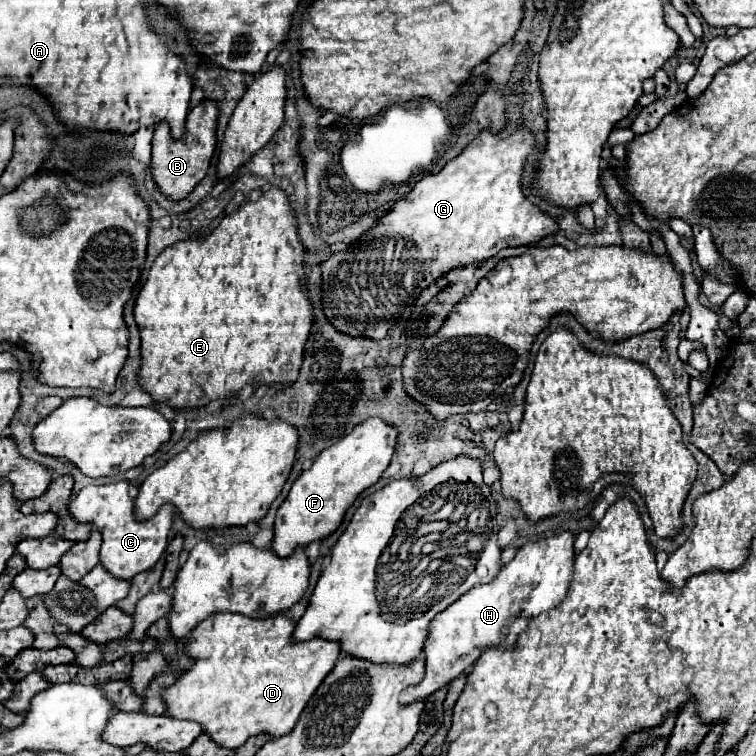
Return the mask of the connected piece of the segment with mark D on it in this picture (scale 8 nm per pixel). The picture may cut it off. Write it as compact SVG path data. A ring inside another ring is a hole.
M216 613L216 615L210 615L186 639L186 655L194 659L194 665L188 671L184 671L176 679L176 683L170 685L170 687L166 687L164 693L162 693L162 701L166 703L166 715L170 715L174 719L190 719L190 721L200 723L202 725L202 733L210 735L210 739L214 739L214 743L218 743L220 747L228 747L228 749L238 749L250 737L260 735L260 733L266 733L270 737L282 737L286 733L290 733L292 727L296 725L302 709L306 707L308 699L314 695L314 691L324 681L324 677L332 671L332 667L336 665L336 659L340 655L340 645L336 641L314 639L314 641L304 641L304 643L292 643L290 637L294 633L294 627L296 627L296 623L292 619L288 619L288 617L284 617L284 613L274 615L274 617L266 617L266 619L250 619L250 617L244 617L244 615L238 615L238 613Z

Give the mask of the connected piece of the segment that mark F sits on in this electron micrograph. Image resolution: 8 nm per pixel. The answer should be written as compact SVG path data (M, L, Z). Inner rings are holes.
M372 417L356 425L344 439L324 449L312 467L294 481L286 501L280 505L270 549L278 557L286 557L290 551L294 551L294 547L308 547L312 541L332 535L340 527L346 511L352 507L358 495L372 487L390 465L396 437L398 431L394 427L378 417Z

